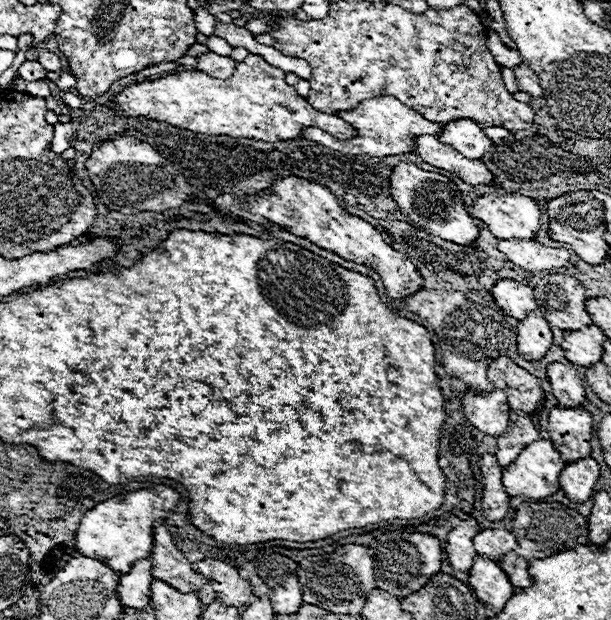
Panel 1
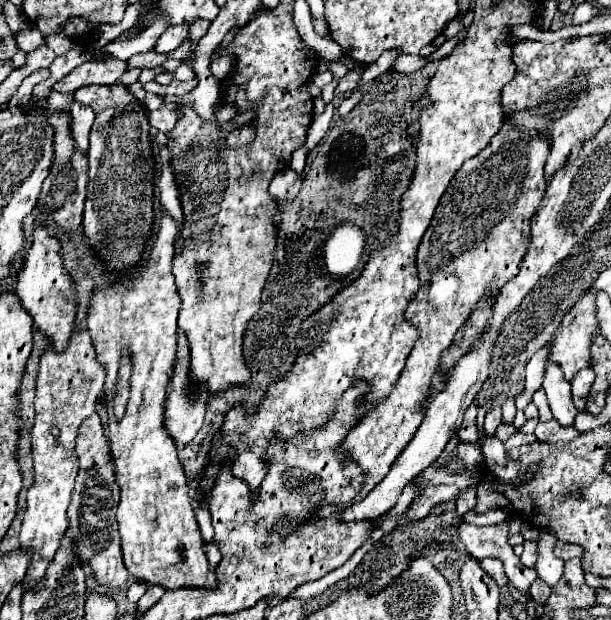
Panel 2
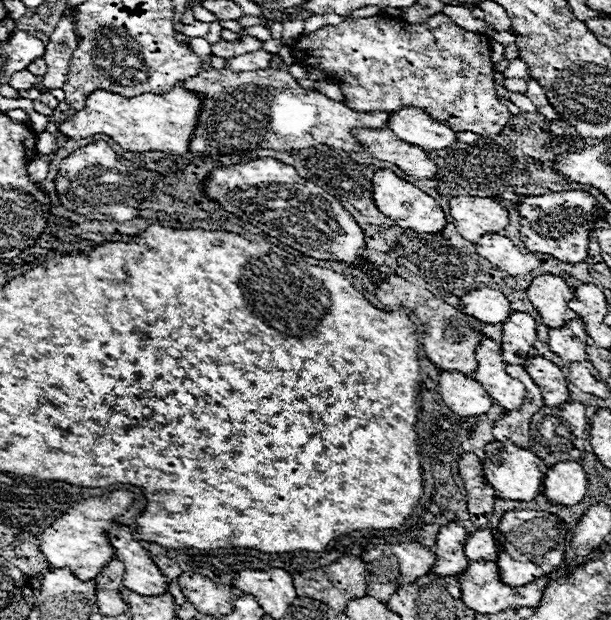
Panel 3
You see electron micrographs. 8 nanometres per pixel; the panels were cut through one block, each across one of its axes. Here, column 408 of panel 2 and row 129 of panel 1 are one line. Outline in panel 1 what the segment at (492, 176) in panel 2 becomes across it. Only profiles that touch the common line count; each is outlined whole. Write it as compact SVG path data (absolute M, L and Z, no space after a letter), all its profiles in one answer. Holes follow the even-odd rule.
M380 96L380 98L364 100L358 106L354 106L352 110L338 112L336 116L342 116L342 120L346 120L358 134L354 138L348 138L348 140L336 140L328 132L310 126L310 128L304 128L302 138L318 142L326 148L332 148L332 150L344 152L344 154L370 154L370 156L380 156L382 158L382 156L396 156L396 154L412 152L412 148L414 148L412 138L422 136L422 132L432 134L432 136L442 132L442 126L422 118L418 112L414 112L412 108L406 108L402 102L394 100L392 96Z

